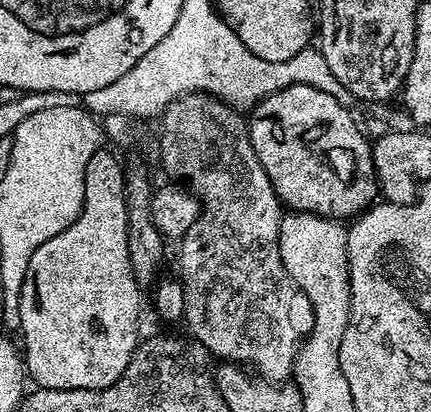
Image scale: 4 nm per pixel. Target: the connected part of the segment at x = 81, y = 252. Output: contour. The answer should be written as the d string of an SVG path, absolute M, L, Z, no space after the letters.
M101 147L96 150L94 155L90 155L90 163L86 163L86 191L84 192L84 202L82 203L82 211L78 215L78 219L74 219L74 223L70 223L70 227L66 227L66 231L62 231L58 235L54 235L54 239L46 239L46 243L42 243L42 247L38 247L38 251L34 251L34 255L30 255L30 267L26 267L26 279L22 283L22 295L20 296L20 307L18 316L20 316L20 329L24 332L24 341L22 340L22 352L24 354L24 363L27 372L36 380L35 384L42 389L105 389L110 387L113 383L123 375L126 367L130 363L132 353L138 344L138 336L136 332L140 329L140 293L142 293L142 286L134 279L134 271L130 265L130 247L126 247L126 235L128 234L128 208L126 207L126 195L124 194L124 171L125 166L120 165L120 161L111 153L107 147Z

